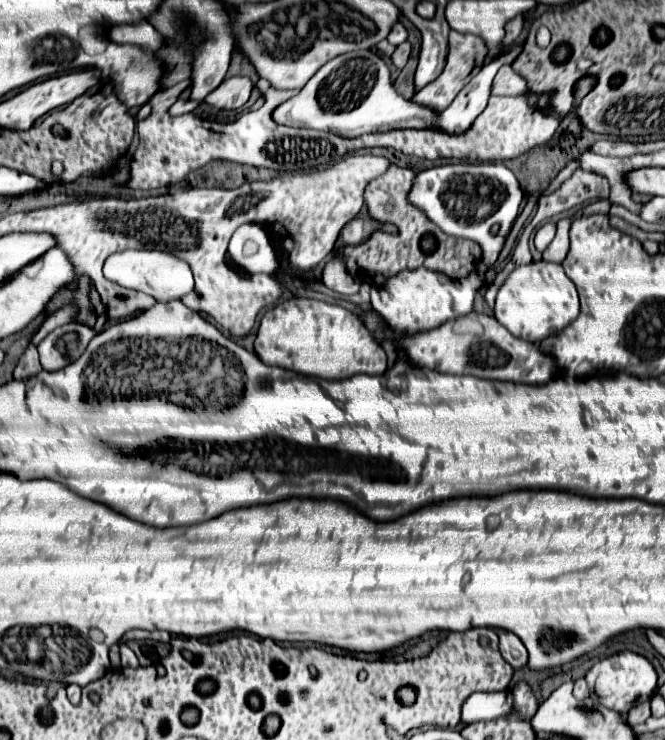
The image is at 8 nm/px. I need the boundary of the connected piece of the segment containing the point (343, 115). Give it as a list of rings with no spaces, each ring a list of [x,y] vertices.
[[[514,46],[512,50],[492,58],[470,80],[470,84],[460,90],[460,94],[446,110],[430,112],[430,108],[410,102],[394,90],[390,82],[390,70],[378,54],[374,54],[372,50],[356,50],[352,54],[342,54],[340,58],[334,58],[334,62],[324,64],[316,72],[316,76],[300,90],[300,94],[280,104],[272,116],[276,118],[276,122],[284,126],[324,130],[342,138],[358,138],[360,134],[408,130],[408,128],[442,130],[446,134],[464,134],[466,130],[470,130],[474,120],[486,108],[490,98],[490,86],[496,72],[504,64],[512,64],[520,52],[522,52],[522,46]]]

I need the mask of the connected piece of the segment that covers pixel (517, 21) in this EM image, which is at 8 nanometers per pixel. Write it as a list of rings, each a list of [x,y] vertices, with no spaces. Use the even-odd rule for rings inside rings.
[[[518,15],[515,19],[509,21],[506,26],[506,34],[503,38],[502,45],[503,47],[507,47],[508,45],[512,45],[515,40],[519,37],[522,29],[523,29],[523,15]]]

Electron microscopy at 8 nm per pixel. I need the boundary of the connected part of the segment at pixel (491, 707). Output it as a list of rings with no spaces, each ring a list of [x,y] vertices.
[[[476,692],[462,706],[462,722],[472,724],[478,720],[492,720],[506,714],[508,708],[512,708],[510,692]]]

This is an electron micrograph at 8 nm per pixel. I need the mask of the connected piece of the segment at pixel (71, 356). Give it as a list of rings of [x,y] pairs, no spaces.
[[[64,324],[60,328],[56,328],[54,332],[50,332],[40,344],[38,344],[38,352],[40,352],[40,364],[46,372],[56,372],[68,364],[72,364],[74,360],[78,360],[88,342],[94,338],[94,330],[84,326],[84,324]]]

